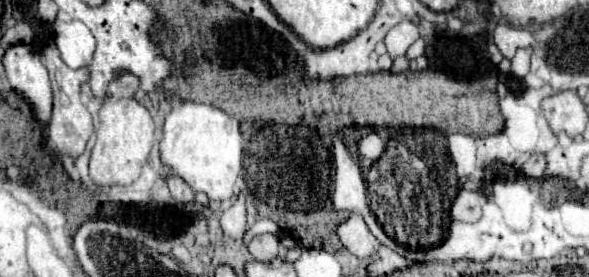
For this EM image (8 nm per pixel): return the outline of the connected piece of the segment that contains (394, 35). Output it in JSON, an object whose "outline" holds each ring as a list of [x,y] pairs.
{"outline":[[[403,20],[397,26],[393,26],[389,30],[389,34],[385,36],[385,46],[391,58],[397,56],[405,56],[405,52],[409,50],[409,46],[419,38],[419,28],[417,24],[413,24],[411,20]]]}

